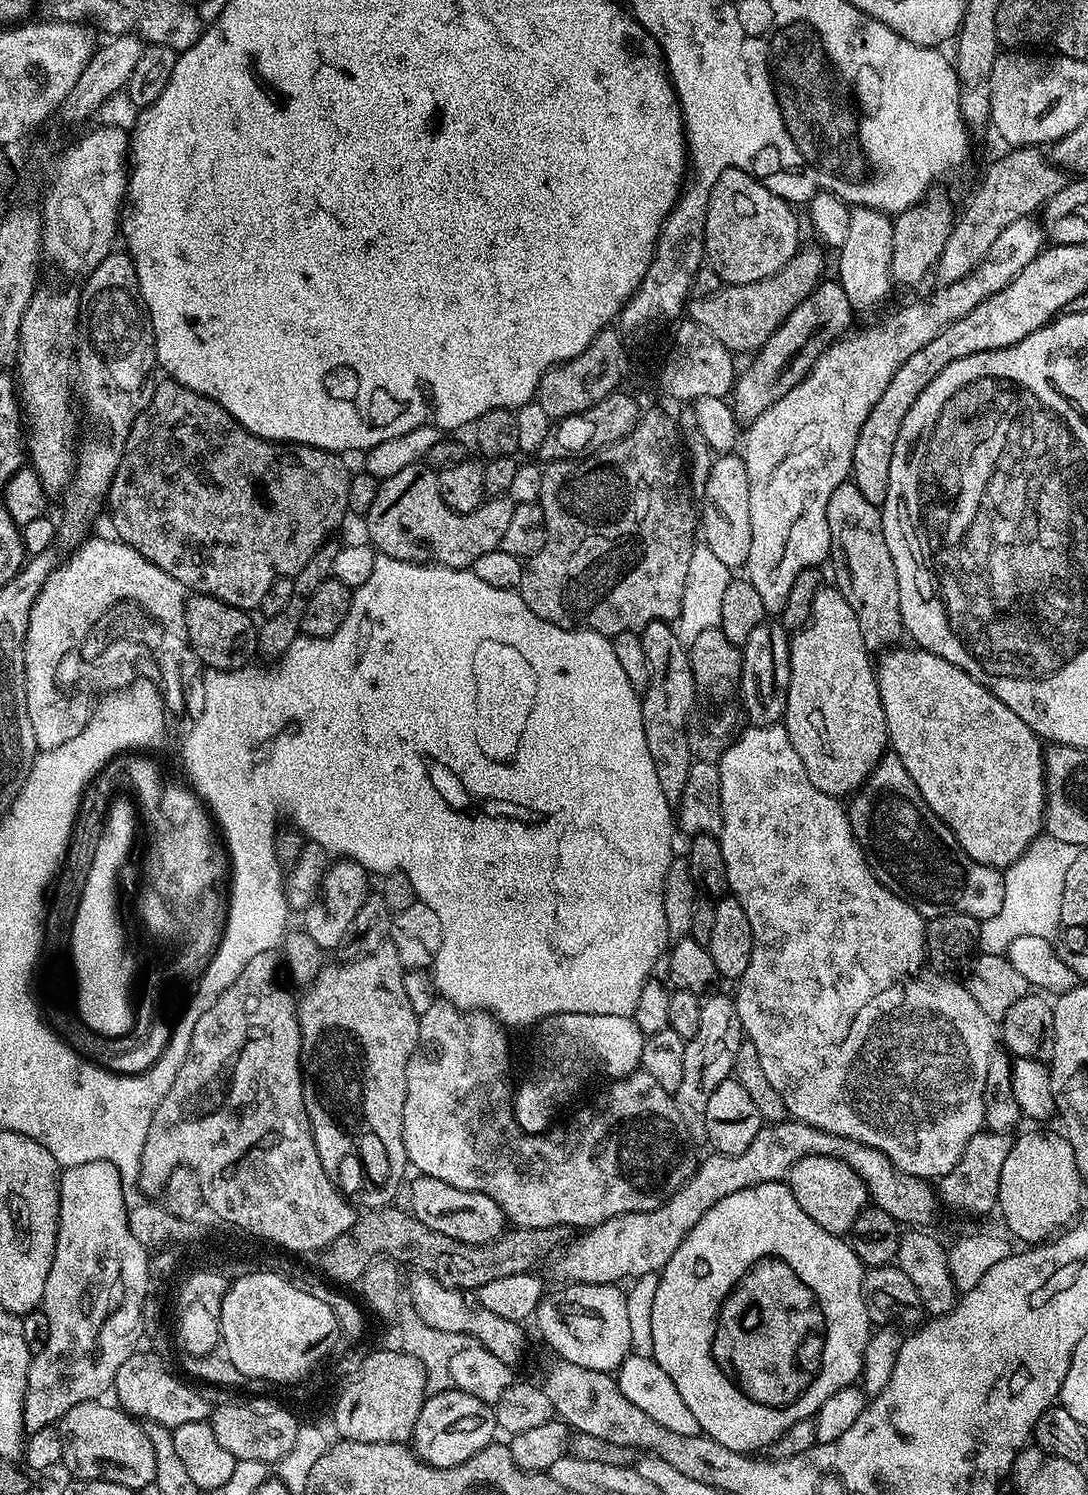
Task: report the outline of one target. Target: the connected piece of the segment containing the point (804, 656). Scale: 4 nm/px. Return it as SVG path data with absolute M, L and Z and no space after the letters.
M821 586L818 594L814 594L808 623L791 637L790 643L790 686L782 727L787 730L794 750L798 750L798 758L802 758L810 782L828 796L844 798L855 788L863 789L865 780L889 747L886 714L876 684L873 657L866 642L862 642L862 630L858 618L854 618L854 610L850 610L850 602L846 602L834 586Z

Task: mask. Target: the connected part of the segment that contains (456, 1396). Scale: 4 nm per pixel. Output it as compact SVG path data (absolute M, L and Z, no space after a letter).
M449 1386L444 1392L433 1392L425 1399L410 1444L424 1463L433 1464L435 1468L449 1468L466 1462L466 1458L493 1443L495 1436L492 1435L497 1432L493 1405Z

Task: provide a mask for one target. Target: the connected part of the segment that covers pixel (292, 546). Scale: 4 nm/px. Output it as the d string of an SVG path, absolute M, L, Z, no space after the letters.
M164 378L155 385L149 404L130 426L129 436L124 443L124 453L118 462L118 470L108 488L106 512L112 515L112 528L117 537L134 550L142 553L151 564L157 564L168 572L185 589L202 596L213 596L235 608L259 609L266 590L280 576L295 577L316 556L316 551L324 544L324 539L349 515L348 499L352 472L344 465L343 455L327 452L309 444L291 442L273 443L263 440L241 428L240 423L220 404L210 398L179 384L177 380Z

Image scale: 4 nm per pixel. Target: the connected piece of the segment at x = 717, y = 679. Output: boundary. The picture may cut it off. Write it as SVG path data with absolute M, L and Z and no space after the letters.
M720 627L708 629L698 635L690 647L692 673L696 687L696 706L692 710L688 726L688 741L692 744L692 754L696 760L719 761L721 754L731 746L741 731L742 705L740 703L740 671L742 670L741 645L730 642Z

